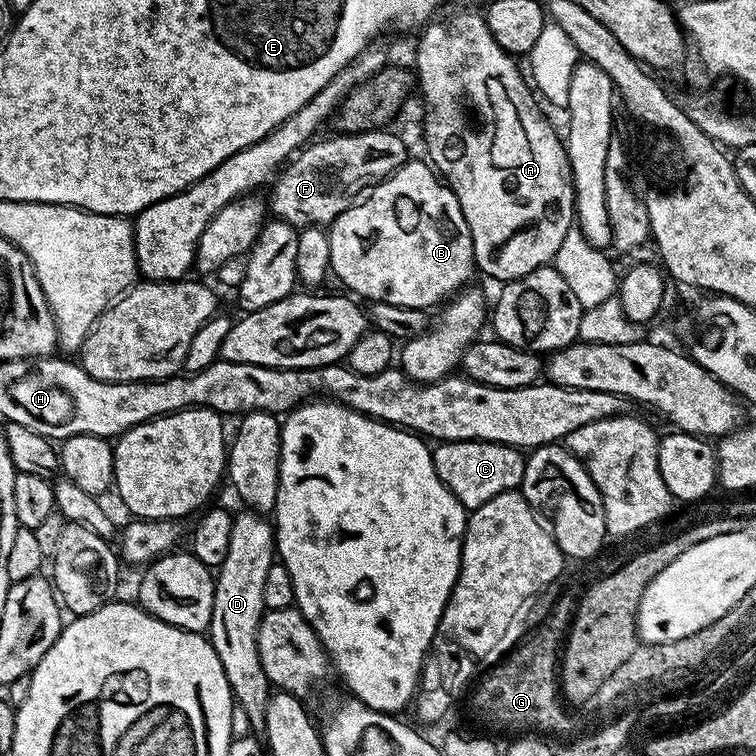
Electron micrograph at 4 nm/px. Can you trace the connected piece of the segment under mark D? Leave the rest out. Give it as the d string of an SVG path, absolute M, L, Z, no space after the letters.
M251 510L237 511L232 517L230 530L230 550L226 550L226 558L220 563L214 579L214 610L207 635L212 641L212 648L218 654L218 662L222 662L222 670L226 674L226 682L232 691L235 707L246 710L251 731L263 733L266 726L266 706L274 691L274 685L266 678L266 670L262 670L262 658L258 658L258 626L266 611L262 590L266 587L266 573L277 559L276 534L271 523L268 524L263 515Z

